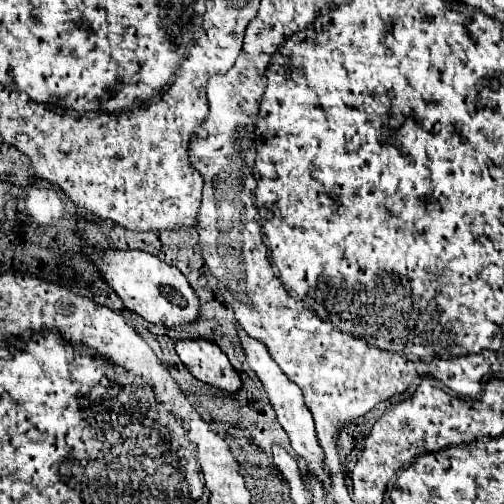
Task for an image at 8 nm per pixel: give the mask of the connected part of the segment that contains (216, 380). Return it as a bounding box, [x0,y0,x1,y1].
[177,340,241,394]

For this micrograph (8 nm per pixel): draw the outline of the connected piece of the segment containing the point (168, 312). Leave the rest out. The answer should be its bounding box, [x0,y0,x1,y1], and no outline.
[85,250,201,328]

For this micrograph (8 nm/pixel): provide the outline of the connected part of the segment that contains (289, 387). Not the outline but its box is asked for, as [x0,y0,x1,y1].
[237,328,331,490]

